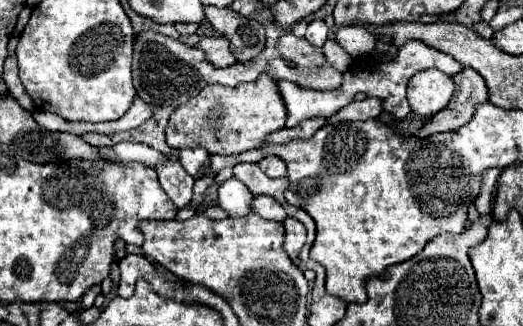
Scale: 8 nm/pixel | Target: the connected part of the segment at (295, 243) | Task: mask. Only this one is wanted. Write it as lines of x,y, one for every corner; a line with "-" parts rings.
286,217
282,225
284,225
284,229
286,229
284,251
288,253
288,257
290,257
296,265
300,265
298,253
300,253
300,249
302,249
304,243
306,243
306,227
304,227
300,221
296,221
294,217

